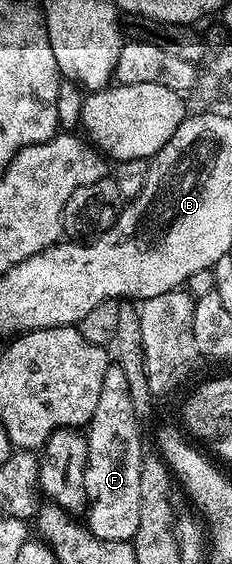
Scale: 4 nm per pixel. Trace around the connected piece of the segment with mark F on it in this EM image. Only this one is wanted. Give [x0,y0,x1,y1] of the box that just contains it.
[84,365,144,541]

